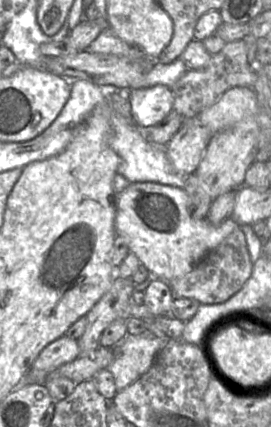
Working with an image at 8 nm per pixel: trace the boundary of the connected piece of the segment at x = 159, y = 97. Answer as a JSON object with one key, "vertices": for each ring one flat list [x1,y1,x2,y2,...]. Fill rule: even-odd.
{"vertices":[[168,86,128,90,132,118,141,130,160,123,173,110,173,94]]}

